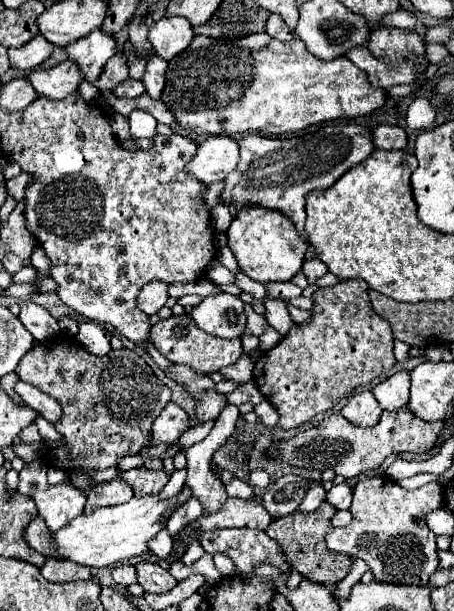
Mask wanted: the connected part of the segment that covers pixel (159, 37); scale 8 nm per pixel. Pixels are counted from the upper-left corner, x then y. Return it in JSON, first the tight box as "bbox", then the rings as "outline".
{"bbox":[148,17,194,61],"outline":[[[164,17],[150,27],[148,41],[156,47],[156,55],[170,61],[176,53],[186,49],[194,37],[190,21],[184,17]]]}

